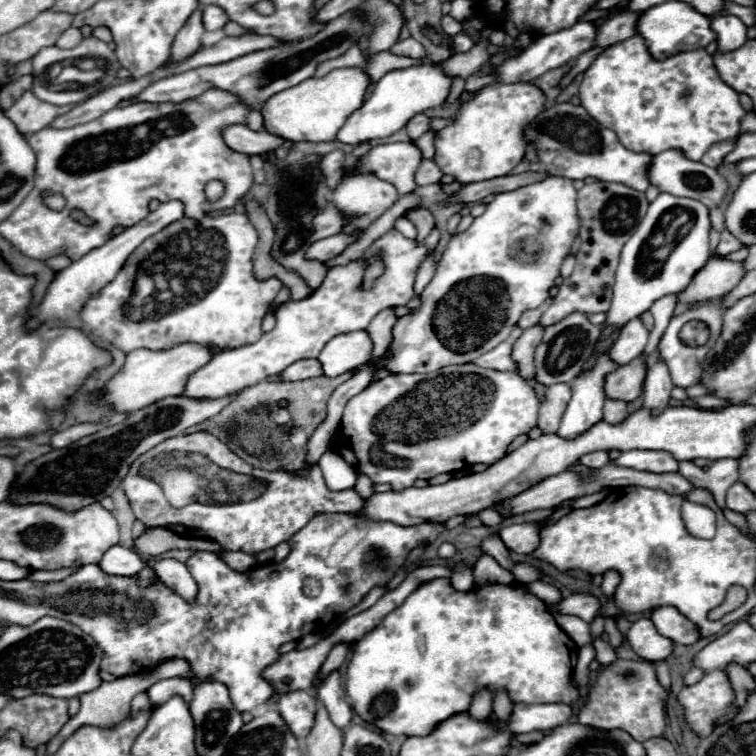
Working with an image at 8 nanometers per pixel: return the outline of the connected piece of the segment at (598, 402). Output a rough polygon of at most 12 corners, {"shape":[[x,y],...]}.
{"shape":[[608,355],[572,381],[558,437],[578,437],[602,421]]}

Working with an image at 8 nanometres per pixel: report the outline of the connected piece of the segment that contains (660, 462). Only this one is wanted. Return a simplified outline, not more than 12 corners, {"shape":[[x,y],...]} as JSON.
{"shape":[[626,451],[614,461],[650,473],[676,473],[678,461],[662,451]]}

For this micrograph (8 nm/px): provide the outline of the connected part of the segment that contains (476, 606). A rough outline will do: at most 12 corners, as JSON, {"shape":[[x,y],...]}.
{"shape":[[420,585],[354,643],[352,709],[428,735],[504,689],[572,703],[578,647],[522,587]]}

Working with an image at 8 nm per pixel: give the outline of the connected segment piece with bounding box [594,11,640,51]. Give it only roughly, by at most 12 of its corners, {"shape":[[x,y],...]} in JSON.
{"shape":[[618,13],[598,29],[594,49],[636,35],[640,13]]}

